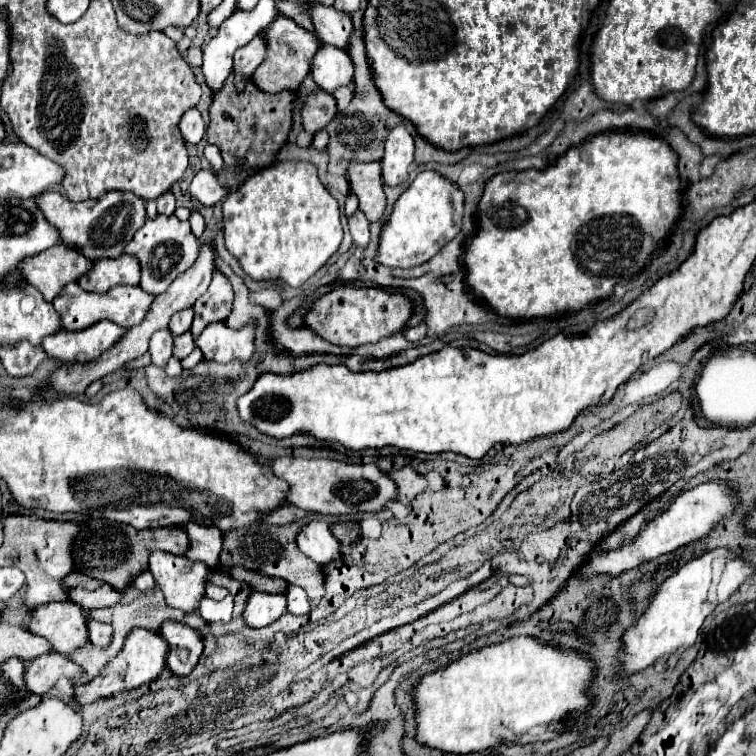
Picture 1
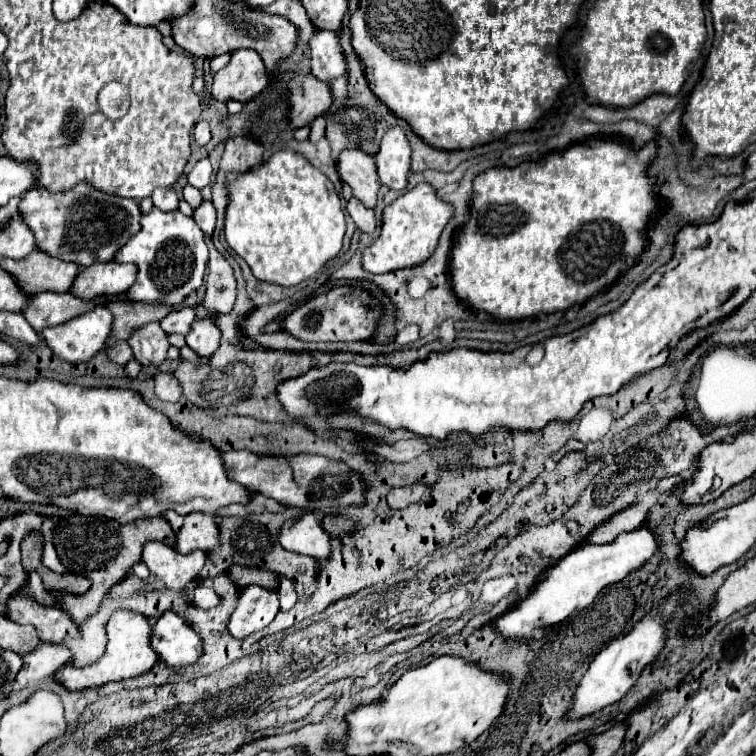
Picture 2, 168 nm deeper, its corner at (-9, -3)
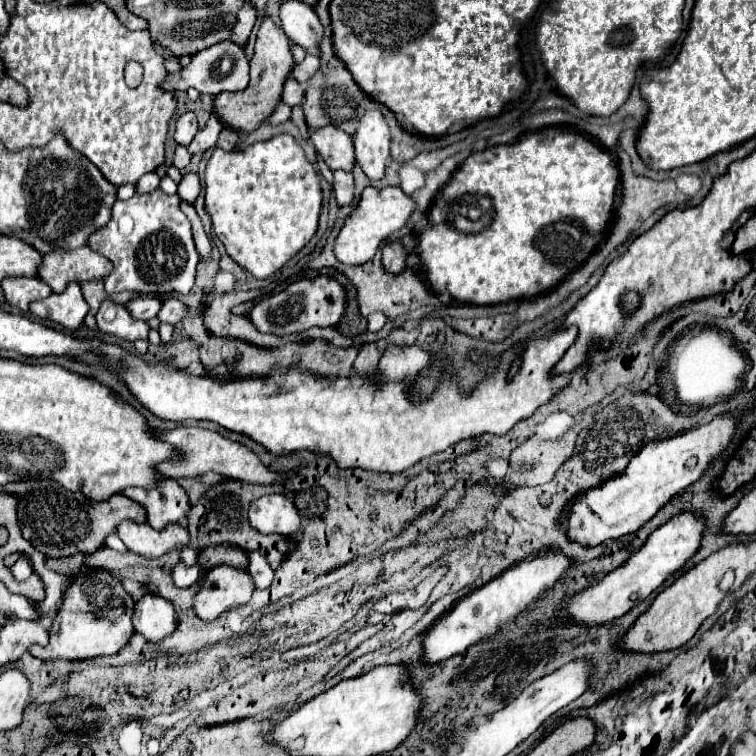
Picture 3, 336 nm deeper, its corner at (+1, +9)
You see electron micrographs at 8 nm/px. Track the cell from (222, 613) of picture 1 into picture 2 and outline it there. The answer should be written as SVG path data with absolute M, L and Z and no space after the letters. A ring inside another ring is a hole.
M198 586L194 590L194 604L198 608L204 608L204 610L210 610L210 608L216 608L216 592L212 588L206 588L206 586Z

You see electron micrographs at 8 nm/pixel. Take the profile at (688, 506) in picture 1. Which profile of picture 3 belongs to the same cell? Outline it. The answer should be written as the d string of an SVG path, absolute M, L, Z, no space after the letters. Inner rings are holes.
M542 554L534 560L524 560L498 574L494 580L454 602L454 606L446 614L432 622L432 626L422 636L422 652L418 656L418 662L436 664L466 650L472 642L480 638L492 638L498 626L512 622L520 612L530 610L542 596L542 592L548 590L556 580L560 580L566 570L574 566L576 562L570 562L564 554Z

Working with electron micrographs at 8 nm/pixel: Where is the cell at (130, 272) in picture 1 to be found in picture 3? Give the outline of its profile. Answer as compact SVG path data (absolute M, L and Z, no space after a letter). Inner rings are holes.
M88 246L70 252L48 252L42 254L38 278L46 282L52 292L62 292L68 282L104 280L112 270L112 262Z

